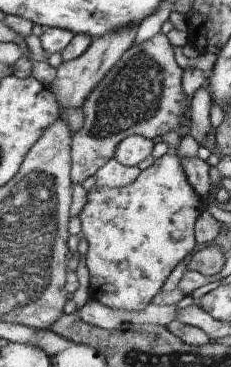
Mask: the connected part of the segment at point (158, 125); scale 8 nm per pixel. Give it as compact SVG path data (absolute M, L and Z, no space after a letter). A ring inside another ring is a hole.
M157 33L151 39L145 39L141 45L132 45L125 57L107 75L106 79L84 106L85 124L74 135L73 143L73 184L75 186L85 183L89 177L96 175L103 167L115 158L119 145L133 134L145 136L150 140L159 135L165 135L169 131L175 131L181 125L181 119L187 119L187 129L191 129L191 102L181 93L181 67L175 63L173 47L164 33Z

